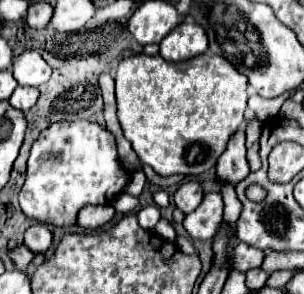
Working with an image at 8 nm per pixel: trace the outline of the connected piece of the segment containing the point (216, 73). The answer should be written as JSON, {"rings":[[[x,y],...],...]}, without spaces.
{"rings":[[[180,23],[160,43],[160,55],[148,57],[144,53],[132,55],[120,61],[116,71],[116,99],[118,99],[118,121],[124,129],[126,139],[144,165],[150,165],[158,175],[200,175],[212,169],[226,149],[230,137],[244,123],[246,111],[246,77],[238,69],[208,51],[208,37],[200,25]]]}

